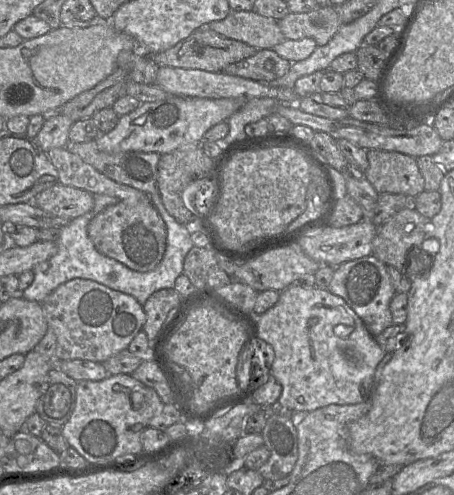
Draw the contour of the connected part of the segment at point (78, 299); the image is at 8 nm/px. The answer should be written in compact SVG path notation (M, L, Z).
M76 278L59 285L41 304L48 328L57 337L55 358L58 361L80 359L103 363L127 349L146 321L136 298L89 279Z

